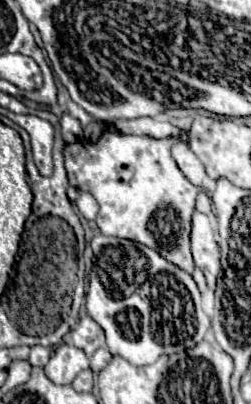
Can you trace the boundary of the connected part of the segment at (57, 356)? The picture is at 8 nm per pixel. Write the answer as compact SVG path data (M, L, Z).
M59 345L49 363L45 365L45 375L57 383L57 385L67 385L71 383L79 371L87 369L89 367L89 359L85 357L85 353L73 345Z

